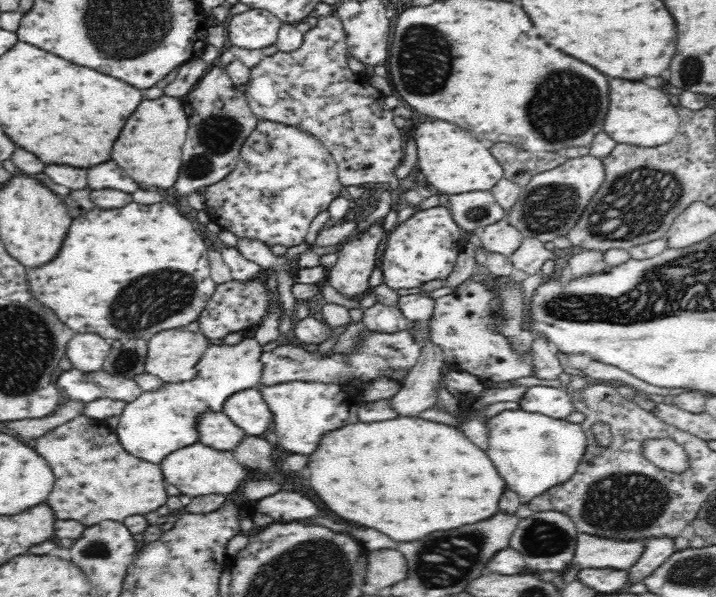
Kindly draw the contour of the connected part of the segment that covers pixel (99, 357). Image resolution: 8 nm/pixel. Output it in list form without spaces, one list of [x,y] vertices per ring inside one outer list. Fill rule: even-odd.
[[[76,333],[68,341],[66,357],[74,367],[87,374],[103,368],[111,349],[108,340],[98,334]]]

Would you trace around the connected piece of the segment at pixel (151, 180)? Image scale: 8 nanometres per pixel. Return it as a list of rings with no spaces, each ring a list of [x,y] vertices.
[[[168,96],[140,102],[140,108],[136,108],[132,118],[128,118],[120,138],[114,142],[112,160],[116,160],[138,184],[158,188],[174,186],[182,166],[182,146],[188,130],[188,116],[182,106],[184,102],[180,98]]]

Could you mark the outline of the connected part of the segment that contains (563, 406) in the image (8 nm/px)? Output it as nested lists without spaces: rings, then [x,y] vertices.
[[[536,385],[528,387],[518,400],[520,409],[526,412],[538,412],[557,419],[565,419],[574,412],[570,394],[561,387]]]

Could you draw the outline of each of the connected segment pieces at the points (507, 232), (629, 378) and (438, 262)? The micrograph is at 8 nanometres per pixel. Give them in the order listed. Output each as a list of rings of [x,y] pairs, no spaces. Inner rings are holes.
[[[506,218],[477,229],[475,234],[489,253],[500,253],[507,257],[512,256],[524,240],[524,236]]]
[[[592,359],[588,366],[582,369],[582,371],[584,372],[584,375],[594,379],[595,381],[612,380],[616,385],[620,383],[628,384],[644,394],[667,396],[678,395],[689,391],[682,388],[669,389],[652,386],[644,382],[644,380],[640,380],[632,376],[630,373],[618,368],[617,366],[612,366],[594,359]]]
[[[445,203],[436,208],[422,210],[399,224],[388,235],[382,256],[383,283],[392,290],[402,290],[419,288],[425,282],[445,279],[454,270],[463,246],[460,228],[453,221]]]

